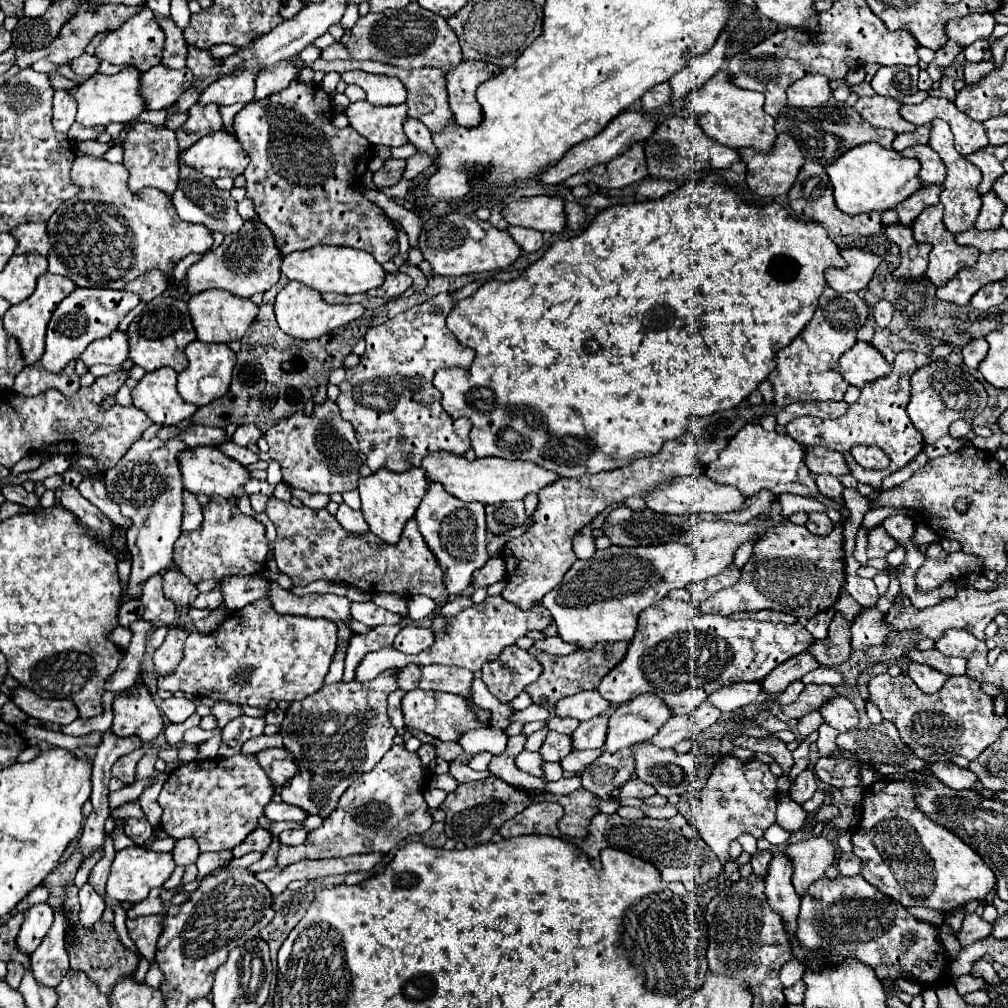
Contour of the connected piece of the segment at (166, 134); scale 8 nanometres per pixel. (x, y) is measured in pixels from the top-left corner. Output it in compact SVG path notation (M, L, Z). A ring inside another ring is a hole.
M138 123L130 129L124 141L124 167L128 169L130 191L140 191L142 187L156 187L168 195L178 183L178 143L176 135L168 127L154 127L150 123Z

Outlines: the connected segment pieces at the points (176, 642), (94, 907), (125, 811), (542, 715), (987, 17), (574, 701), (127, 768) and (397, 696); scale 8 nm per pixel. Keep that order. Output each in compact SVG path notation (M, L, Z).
M184 627L168 629L164 643L154 651L154 669L158 675L170 675L178 669L180 661L184 659L184 641L186 641Z
M86 883L80 889L80 911L78 911L78 925L82 929L92 927L96 921L100 921L102 913L104 913L106 905L102 901L102 897L92 889L90 883Z
M136 799L115 809L113 814L111 813L111 817L114 819L123 818L126 820L129 818L141 819L145 817L145 814L138 803L138 799Z
M530 705L530 707L526 707L526 709L522 709L522 711L514 711L512 713L512 717L510 717L510 723L516 723L516 721L522 721L522 723L526 723L526 721L546 721L550 717L550 711L546 709L546 707L538 707L538 705Z
M972 13L960 19L950 19L946 23L946 35L948 41L954 41L962 47L968 47L976 39L984 39L992 35L992 27L996 25L992 13Z
M580 691L570 695L568 699L560 699L554 707L556 717L572 717L576 721L588 721L592 717L602 715L610 703L600 697L598 691Z
M144 747L120 757L114 765L112 765L112 777L120 779L124 785L130 785L134 781L134 767L140 761L140 757L144 755Z
M396 689L388 695L388 715L390 715L390 723L394 727L398 727L398 733L404 733L404 717L402 717L402 709L400 709L400 699L404 697L402 689Z

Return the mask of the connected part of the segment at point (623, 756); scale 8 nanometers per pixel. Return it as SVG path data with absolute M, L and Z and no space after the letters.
M620 749L616 755L602 753L586 771L582 773L582 785L598 795L600 803L598 809L604 813L616 813L620 809L618 801L610 799L610 793L614 787L624 785L628 779L632 779L634 773L634 759L632 749Z

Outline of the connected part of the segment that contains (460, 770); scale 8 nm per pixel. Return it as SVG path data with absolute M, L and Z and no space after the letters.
M460 759L450 761L450 775L452 775L456 781L460 781L460 783L464 783L464 781L474 781L474 779L484 779L484 777L486 777L484 771L482 771L482 773L476 773L476 771L472 771L466 763L462 763Z

